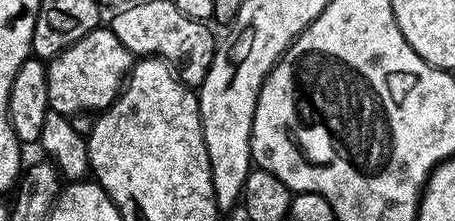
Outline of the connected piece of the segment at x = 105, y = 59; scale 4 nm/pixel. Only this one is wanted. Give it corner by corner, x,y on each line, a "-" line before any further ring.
101,27
90,31
90,35
82,35
78,43
66,47
66,51
47,62
49,110
73,115
79,109
107,109
120,96
133,64
133,53
122,47
111,27

